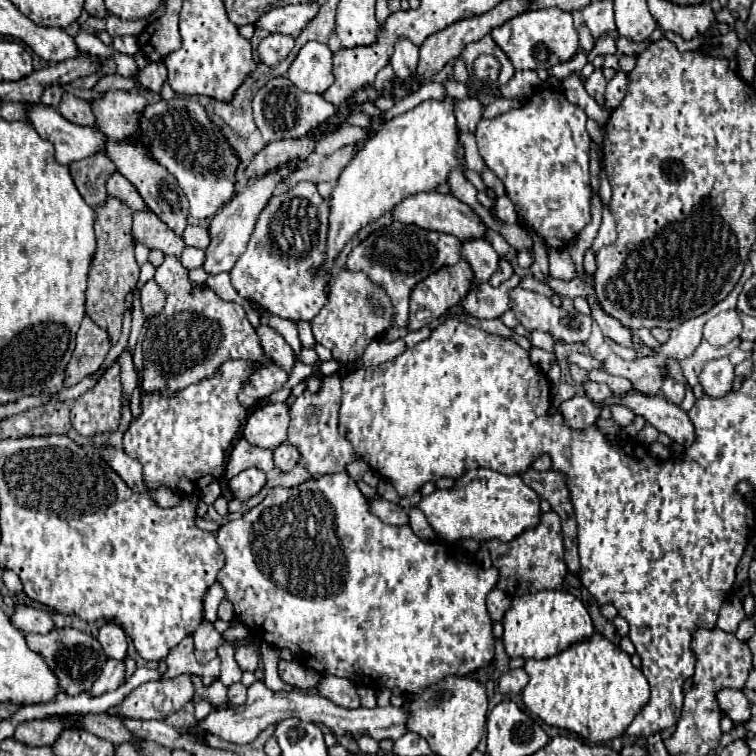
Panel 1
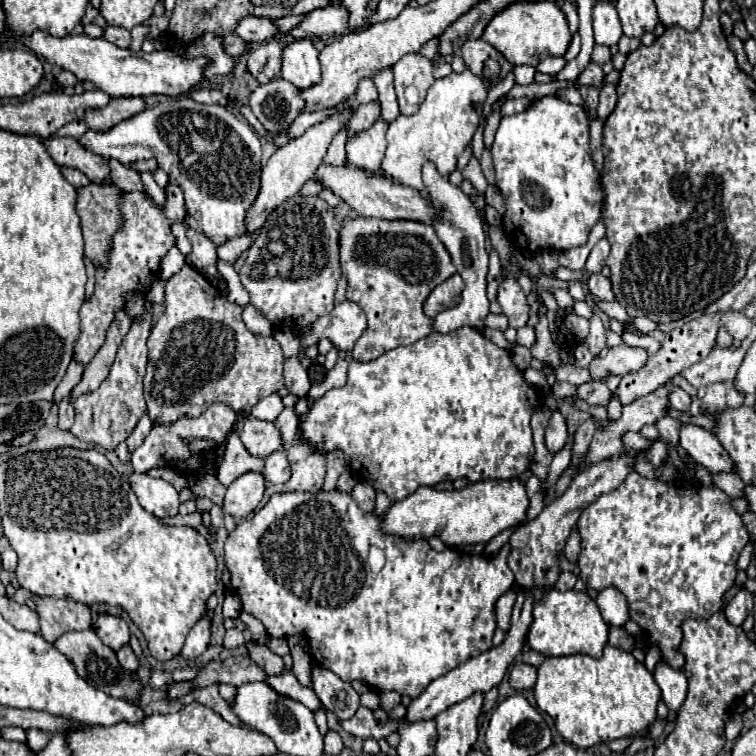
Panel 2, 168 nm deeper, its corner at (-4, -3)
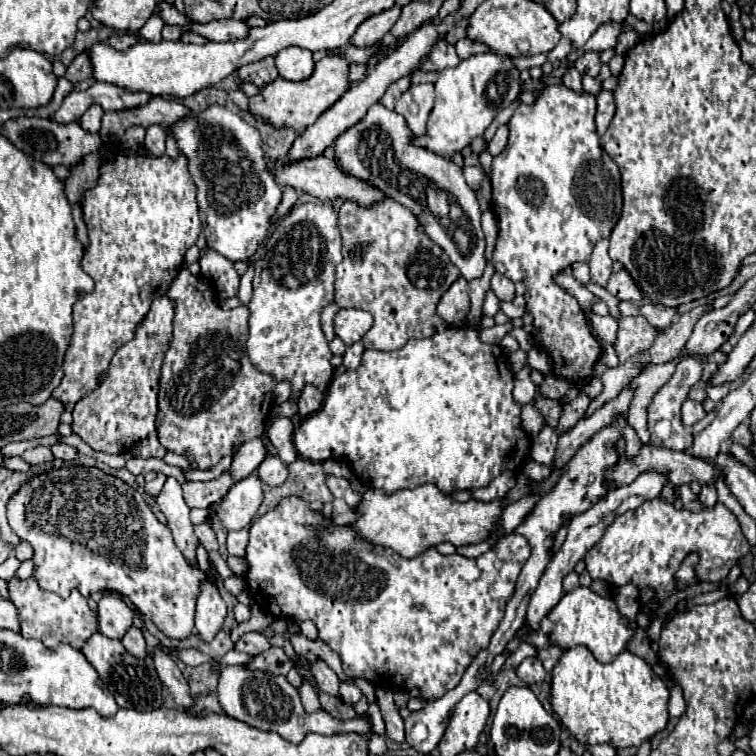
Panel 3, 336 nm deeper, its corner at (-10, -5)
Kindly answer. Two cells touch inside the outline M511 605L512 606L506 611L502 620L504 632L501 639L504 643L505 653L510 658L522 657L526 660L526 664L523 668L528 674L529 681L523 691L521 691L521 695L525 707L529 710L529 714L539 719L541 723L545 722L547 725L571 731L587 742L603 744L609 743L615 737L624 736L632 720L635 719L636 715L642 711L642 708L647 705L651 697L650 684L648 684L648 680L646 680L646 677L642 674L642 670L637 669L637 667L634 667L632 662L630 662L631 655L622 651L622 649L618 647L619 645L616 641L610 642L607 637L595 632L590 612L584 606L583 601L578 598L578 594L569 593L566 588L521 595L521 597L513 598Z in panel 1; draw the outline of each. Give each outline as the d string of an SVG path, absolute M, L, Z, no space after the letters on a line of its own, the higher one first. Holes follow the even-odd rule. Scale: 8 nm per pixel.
M566 588L521 595L513 598L511 605L502 620L504 632L501 638L510 658L539 661L553 657L574 643L587 641L595 632L590 612L583 601L578 594L569 593Z
M594 632L592 637L587 639L587 641L574 643L574 645L568 647L568 649L562 651L561 653L557 653L557 655L554 655L553 657L547 657L546 659L541 659L539 661L527 659L523 668L528 674L529 681L523 691L521 691L521 695L525 707L529 710L529 714L536 717L536 719L539 719L541 723L545 722L547 725L571 731L572 733L577 734L579 738L586 740L587 742L603 744L609 743L615 737L624 736L625 731L628 729L630 723L632 723L632 720L635 719L636 715L638 715L638 713L642 711L642 708L647 705L648 701L650 701L651 688L650 684L648 684L648 680L646 680L646 677L642 674L642 670L637 669L637 667L634 667L632 662L630 662L631 655L622 651L622 649L618 646L619 645L616 641L610 642L610 640L607 637L604 637L604 635Z

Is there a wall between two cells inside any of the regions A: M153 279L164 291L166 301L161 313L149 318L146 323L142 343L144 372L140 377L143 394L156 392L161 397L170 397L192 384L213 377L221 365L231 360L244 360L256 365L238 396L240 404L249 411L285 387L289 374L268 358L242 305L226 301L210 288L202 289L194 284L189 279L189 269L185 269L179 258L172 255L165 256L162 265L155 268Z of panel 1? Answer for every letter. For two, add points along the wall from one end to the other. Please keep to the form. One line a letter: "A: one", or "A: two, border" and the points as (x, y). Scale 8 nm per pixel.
A: one

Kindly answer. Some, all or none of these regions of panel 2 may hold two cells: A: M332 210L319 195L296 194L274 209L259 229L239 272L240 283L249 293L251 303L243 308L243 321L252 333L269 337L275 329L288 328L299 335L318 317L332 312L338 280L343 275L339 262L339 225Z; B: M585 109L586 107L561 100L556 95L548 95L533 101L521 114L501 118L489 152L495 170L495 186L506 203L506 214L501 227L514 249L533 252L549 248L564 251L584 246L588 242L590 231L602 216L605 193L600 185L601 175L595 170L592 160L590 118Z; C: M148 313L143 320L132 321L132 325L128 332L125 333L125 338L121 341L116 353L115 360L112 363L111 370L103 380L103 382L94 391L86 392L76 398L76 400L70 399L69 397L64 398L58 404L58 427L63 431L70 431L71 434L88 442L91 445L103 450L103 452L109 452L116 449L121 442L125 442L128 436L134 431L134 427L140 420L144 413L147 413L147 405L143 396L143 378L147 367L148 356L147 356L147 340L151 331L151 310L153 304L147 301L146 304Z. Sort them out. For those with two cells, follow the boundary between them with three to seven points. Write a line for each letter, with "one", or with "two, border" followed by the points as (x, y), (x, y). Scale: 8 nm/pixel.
A: two, border (251, 302), (263, 315), (275, 328)
B: one
C: two, border (73, 401), (74, 418), (69, 430)

